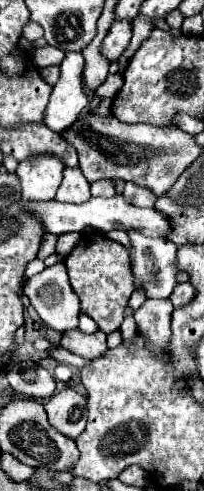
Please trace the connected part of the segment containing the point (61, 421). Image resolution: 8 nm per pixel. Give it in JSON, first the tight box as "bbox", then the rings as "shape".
{"bbox":[45,387,87,439],"shape":[[[67,387],[67,389],[59,391],[45,405],[51,427],[55,427],[55,429],[59,429],[59,433],[75,439],[85,429],[85,423],[87,423],[85,405],[87,405],[85,397],[81,397],[75,389]]]}

